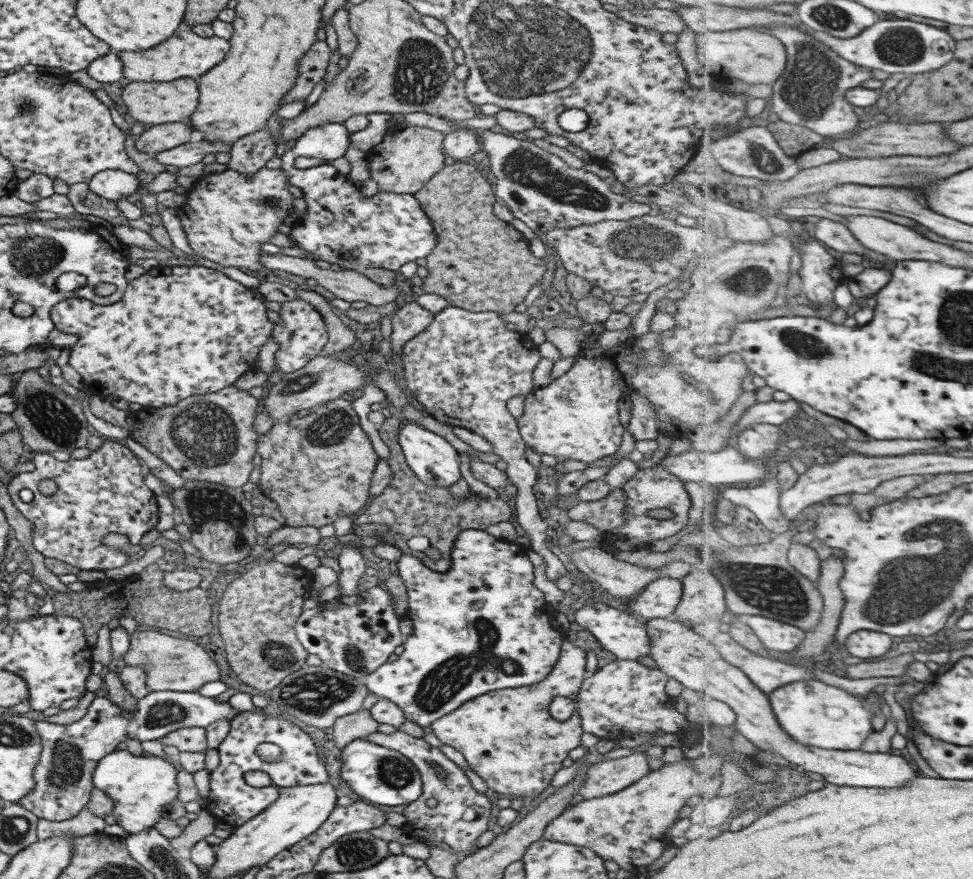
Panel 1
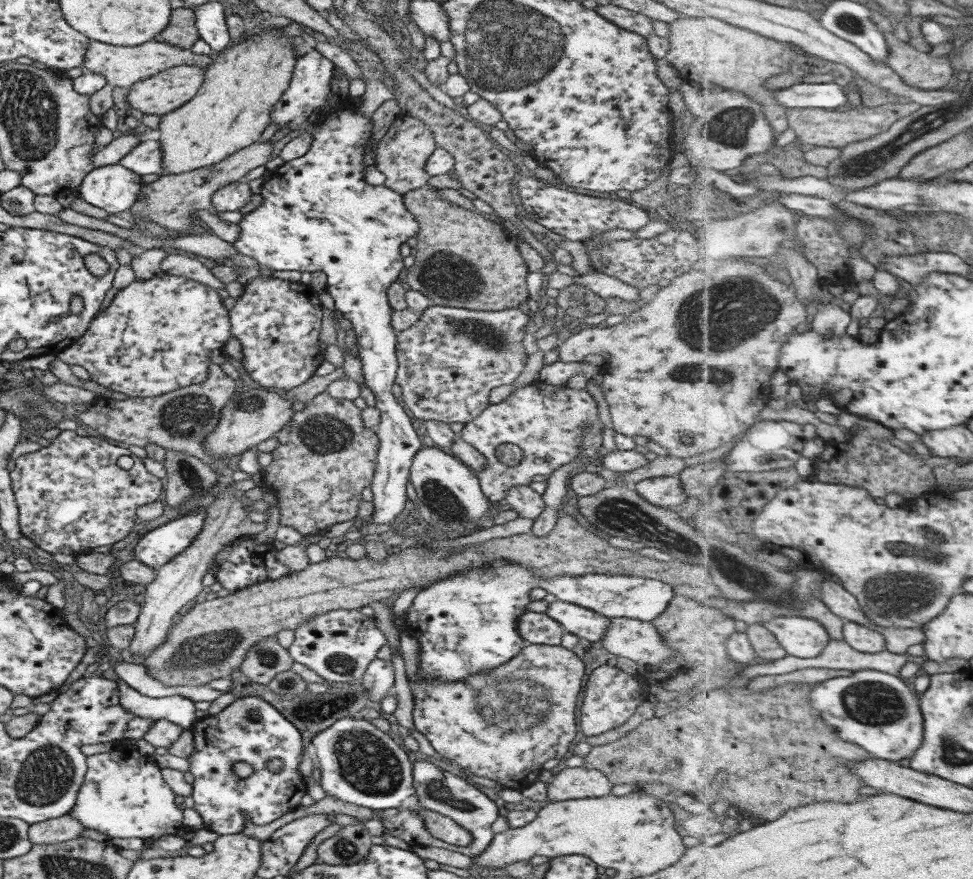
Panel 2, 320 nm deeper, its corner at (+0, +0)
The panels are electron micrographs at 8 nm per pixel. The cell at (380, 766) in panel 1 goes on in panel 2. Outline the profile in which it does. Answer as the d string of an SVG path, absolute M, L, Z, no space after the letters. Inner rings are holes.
M360 716L352 718L339 719L334 725L322 732L318 732L318 736L312 738L313 748L315 749L316 758L318 758L318 769L320 769L320 784L322 790L328 796L334 796L342 802L350 802L358 806L366 806L370 810L385 809L410 809L416 811L425 821L426 828L431 836L442 840L447 844L466 846L472 842L472 835L468 831L464 831L462 827L437 812L432 812L427 808L421 808L416 789L413 787L413 761L409 758L409 752L390 738L388 734L378 730L374 724L368 722Z

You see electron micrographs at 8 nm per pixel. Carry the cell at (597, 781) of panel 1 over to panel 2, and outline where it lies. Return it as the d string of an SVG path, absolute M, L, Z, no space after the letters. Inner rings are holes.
M564 768L547 782L547 798L551 802L579 798L598 798L611 794L613 784L604 773L584 768Z

